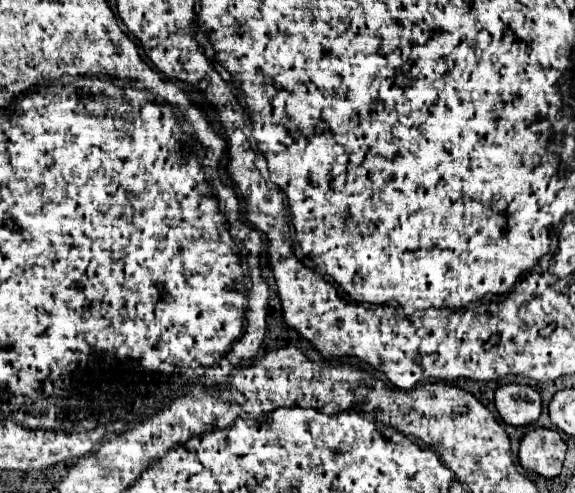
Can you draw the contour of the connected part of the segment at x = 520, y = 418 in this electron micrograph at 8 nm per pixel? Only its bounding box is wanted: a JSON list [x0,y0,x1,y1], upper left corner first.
[496,384,542,426]

